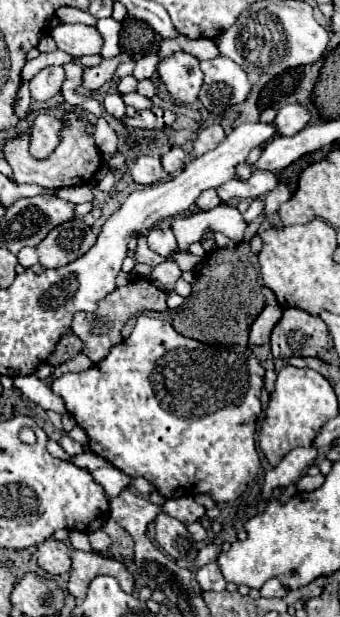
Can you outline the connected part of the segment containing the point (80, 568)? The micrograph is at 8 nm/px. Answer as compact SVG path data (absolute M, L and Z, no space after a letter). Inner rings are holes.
M74 550L72 552L72 570L70 570L70 580L68 580L68 592L82 600L86 596L88 584L100 574L114 576L120 582L120 588L124 592L134 590L134 576L130 574L130 570L122 562L118 562L114 558L104 558L96 552Z

